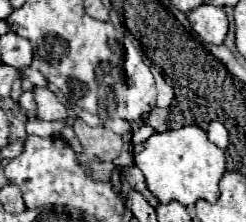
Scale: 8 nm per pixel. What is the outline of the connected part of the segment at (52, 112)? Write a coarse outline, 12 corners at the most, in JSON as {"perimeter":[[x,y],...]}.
{"perimeter":[[35,87],[37,117],[65,121],[67,107],[51,89]]}

